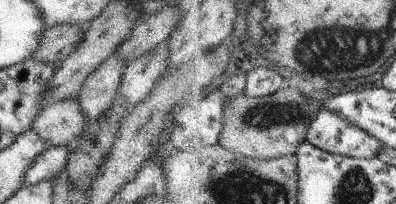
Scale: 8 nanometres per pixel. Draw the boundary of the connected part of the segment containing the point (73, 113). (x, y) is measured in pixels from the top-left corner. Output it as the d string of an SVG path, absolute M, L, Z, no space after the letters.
M74 97L46 106L34 119L31 129L52 146L73 145L88 123L82 115L80 101Z

